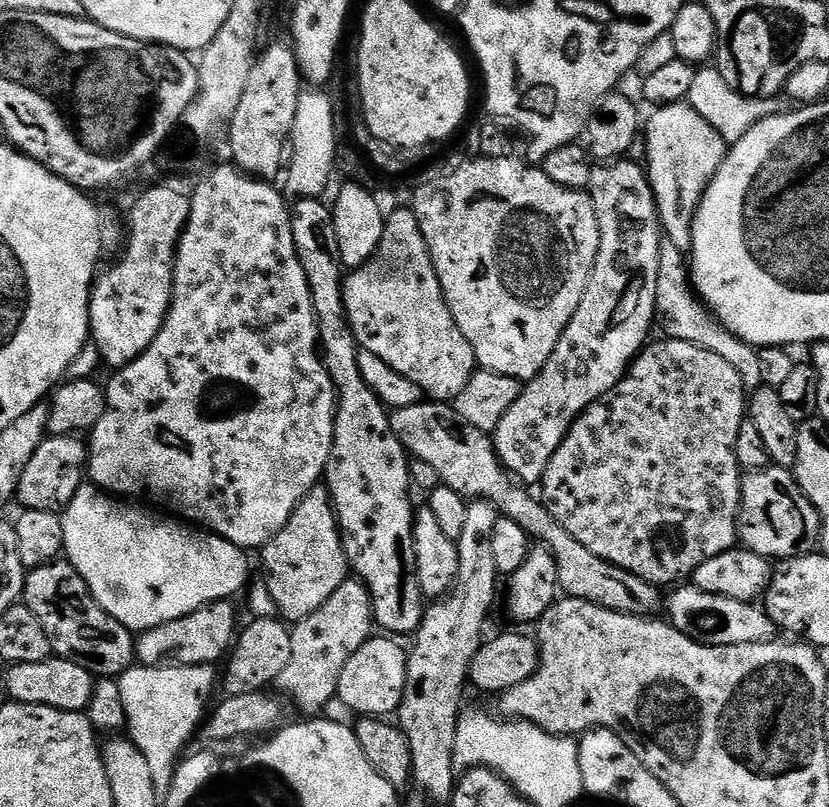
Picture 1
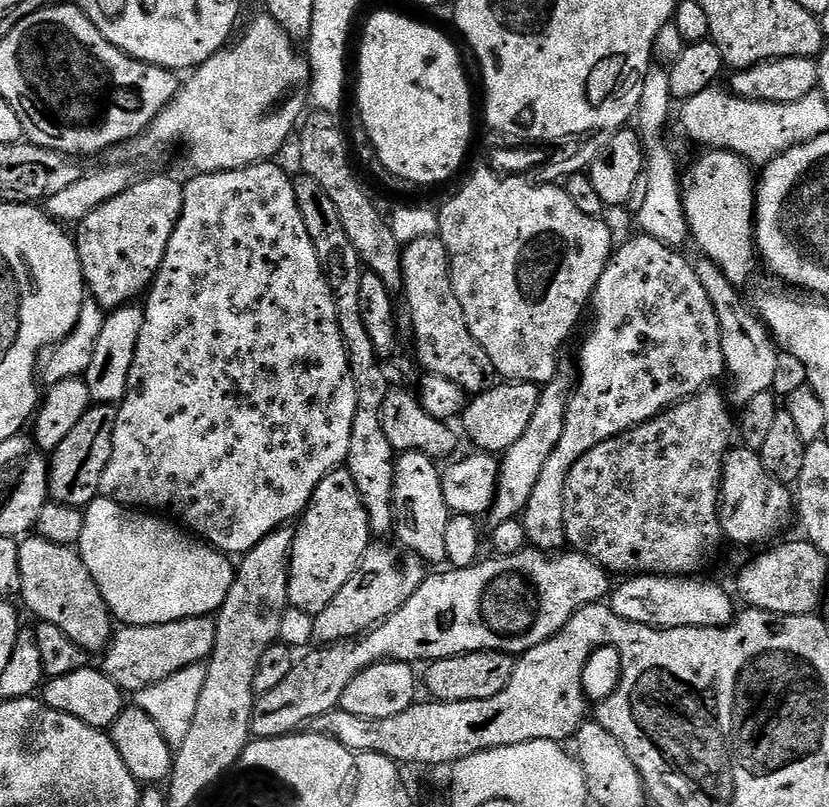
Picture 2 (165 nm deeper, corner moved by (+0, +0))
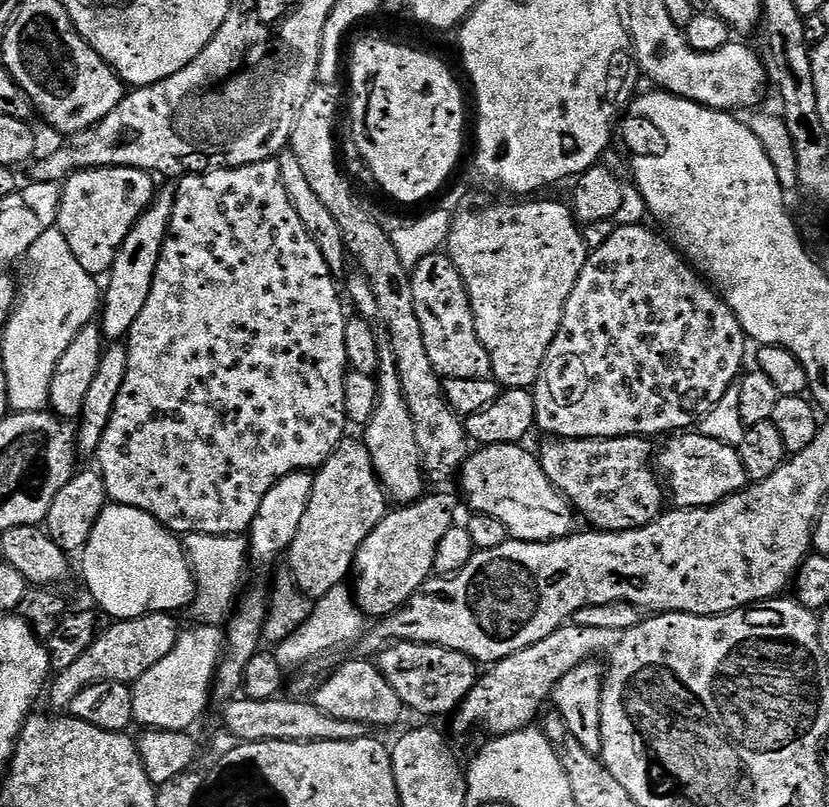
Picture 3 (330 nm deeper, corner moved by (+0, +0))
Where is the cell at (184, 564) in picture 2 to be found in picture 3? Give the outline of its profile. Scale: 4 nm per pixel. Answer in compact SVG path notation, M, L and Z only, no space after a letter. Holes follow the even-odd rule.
M109 503L102 510L82 559L84 584L96 599L95 607L113 621L133 620L151 612L176 614L179 608L187 609L196 594L196 578L181 537L134 506Z

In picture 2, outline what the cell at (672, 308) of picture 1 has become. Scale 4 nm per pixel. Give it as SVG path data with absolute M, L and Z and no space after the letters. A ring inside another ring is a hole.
M654 62L646 70L643 80L640 83L639 106L636 115L636 131L640 136L640 144L644 150L644 175L642 177L642 185L645 190L645 199L642 206L636 211L636 218L640 226L639 231L648 237L657 238L663 244L668 244L675 248L685 247L685 242L689 241L690 233L688 230L688 220L685 218L685 210L683 204L682 186L678 182L678 168L676 160L666 144L666 128L669 118L672 118L672 108L670 112L670 102L672 103L672 95L669 90L668 71L660 63Z

